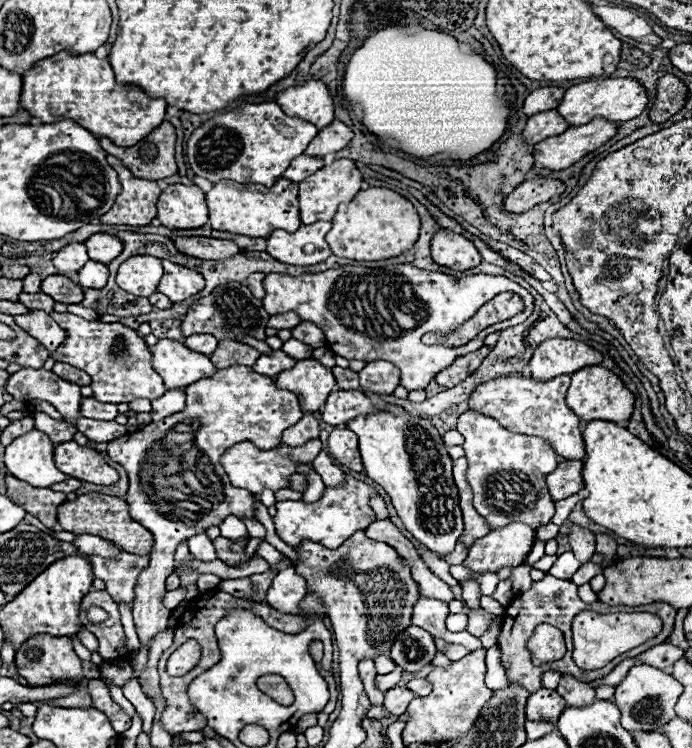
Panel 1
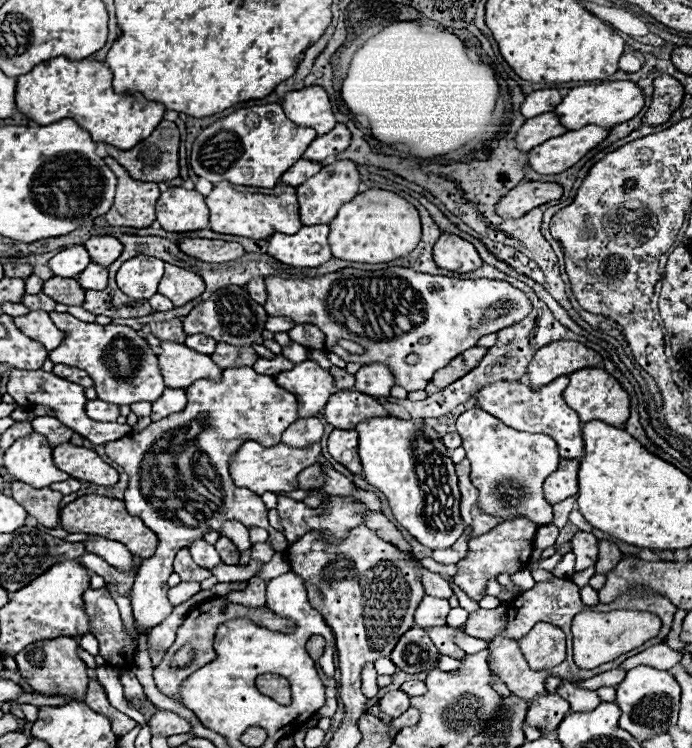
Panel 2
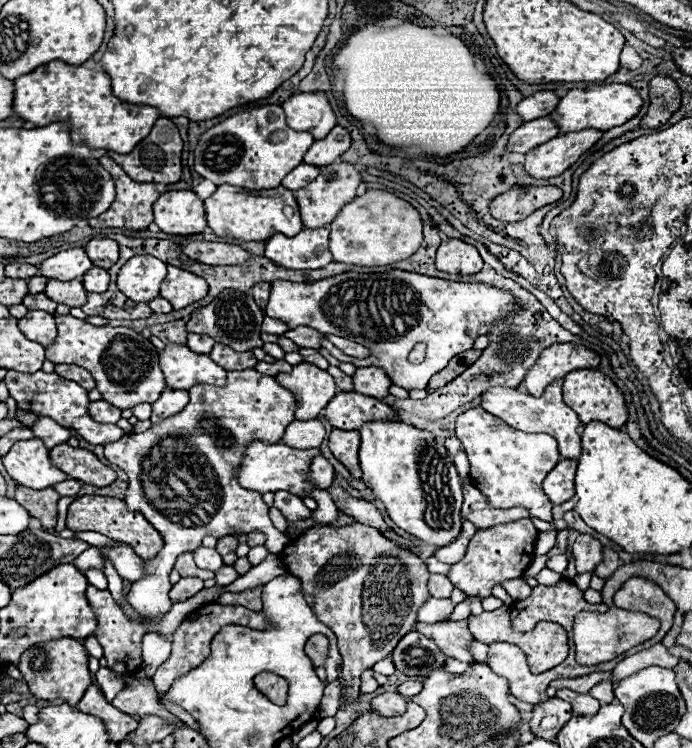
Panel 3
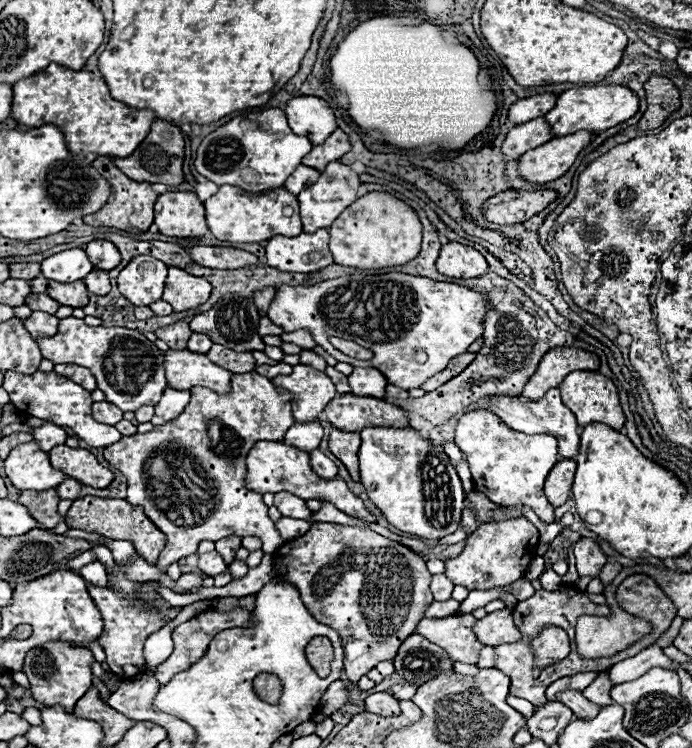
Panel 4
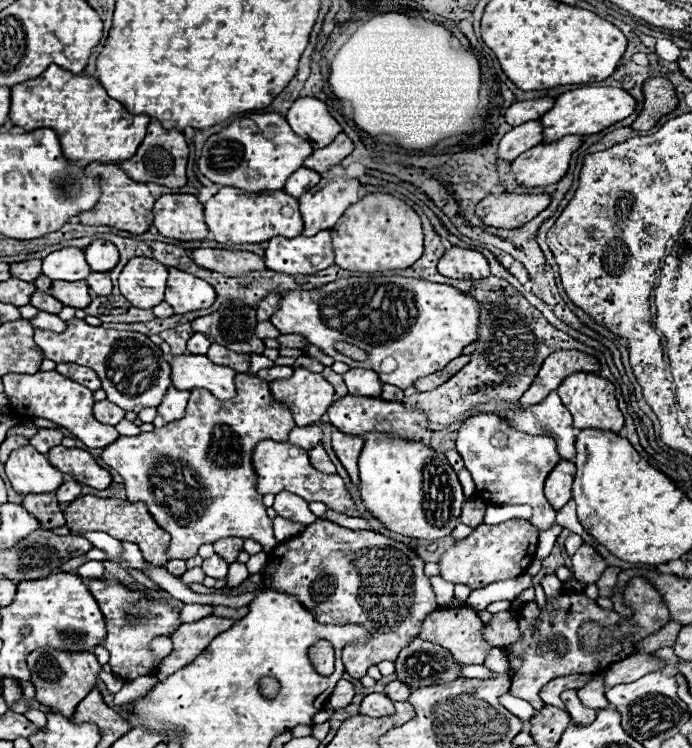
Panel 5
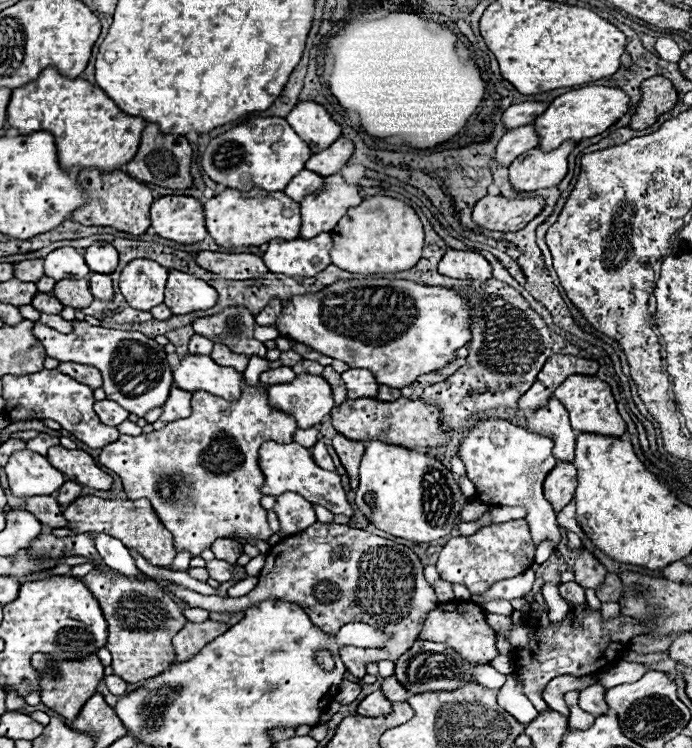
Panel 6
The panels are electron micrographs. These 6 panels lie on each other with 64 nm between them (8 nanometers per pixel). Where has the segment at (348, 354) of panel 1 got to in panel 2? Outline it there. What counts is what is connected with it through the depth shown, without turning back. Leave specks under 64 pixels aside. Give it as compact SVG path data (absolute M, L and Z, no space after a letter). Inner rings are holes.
M390 266L384 270L358 270L358 268L342 268L338 272L330 272L326 276L316 276L316 278L302 278L302 280L288 280L280 276L268 276L266 278L266 288L268 288L268 300L264 304L266 312L270 316L290 316L296 320L296 324L314 324L326 334L326 350L338 354L346 362L360 360L360 364L370 364L370 362L384 362L394 370L396 384L406 388L408 392L412 390L424 390L428 382L432 380L434 372L448 366L452 358L456 358L460 352L478 346L478 340L486 334L494 334L500 328L508 328L528 316L532 310L532 304L528 296L504 282L504 280L488 280L488 278L476 278L476 280L458 280L458 278L448 278L448 276L436 276L436 274L426 274L426 272L416 272L412 268L402 268L402 266ZM512 300L516 304L516 312L524 316L500 316L492 322L482 322L484 308L488 308L494 302L508 302ZM404 314L408 320L412 320L412 328L408 332L400 330L396 324L396 316ZM428 336L430 344L420 344L420 338ZM336 340L352 340L364 348L362 356L350 354L344 348L336 344ZM410 354L416 354L418 360L414 364L408 364L406 358Z

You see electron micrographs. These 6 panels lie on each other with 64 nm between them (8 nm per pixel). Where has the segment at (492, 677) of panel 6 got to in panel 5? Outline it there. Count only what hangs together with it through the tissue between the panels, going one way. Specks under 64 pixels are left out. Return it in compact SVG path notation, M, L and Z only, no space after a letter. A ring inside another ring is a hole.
M470 664L470 666L462 666L462 676L466 678L484 678L488 676L490 670L484 668L482 664Z

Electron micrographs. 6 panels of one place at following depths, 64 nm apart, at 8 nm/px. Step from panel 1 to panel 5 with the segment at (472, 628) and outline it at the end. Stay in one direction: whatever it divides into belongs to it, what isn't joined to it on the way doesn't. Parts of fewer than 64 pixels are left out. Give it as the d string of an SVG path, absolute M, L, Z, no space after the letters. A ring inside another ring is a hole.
M498 612L492 616L490 622L484 622L482 636L488 644L500 648L500 646L514 644L516 640L520 640L522 632L518 630L518 624L516 624L512 612Z

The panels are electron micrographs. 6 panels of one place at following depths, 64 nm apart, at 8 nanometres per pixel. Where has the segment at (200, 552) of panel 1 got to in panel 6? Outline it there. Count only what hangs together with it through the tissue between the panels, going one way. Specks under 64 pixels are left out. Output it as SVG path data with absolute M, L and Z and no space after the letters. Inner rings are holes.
M214 558L212 562L206 562L206 570L208 570L210 578L214 578L218 582L226 582L234 576L234 566L224 560L218 560L218 558Z

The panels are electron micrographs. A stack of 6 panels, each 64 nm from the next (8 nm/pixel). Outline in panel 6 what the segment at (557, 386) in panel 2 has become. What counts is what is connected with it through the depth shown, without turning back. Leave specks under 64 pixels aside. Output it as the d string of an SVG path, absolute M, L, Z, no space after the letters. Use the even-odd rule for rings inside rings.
M552 396L546 406L530 412L526 416L526 428L532 434L542 434L554 440L554 456L562 462L574 460L574 442L576 434L570 426L566 408Z

